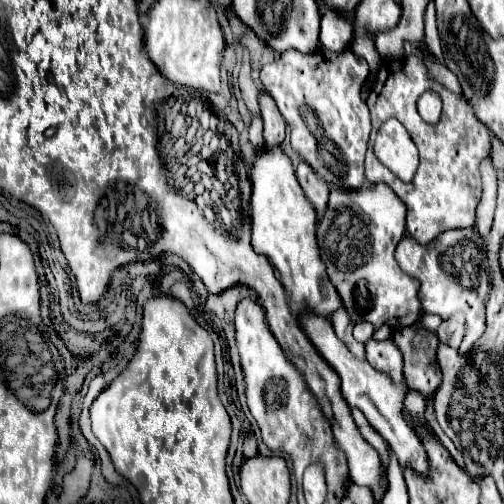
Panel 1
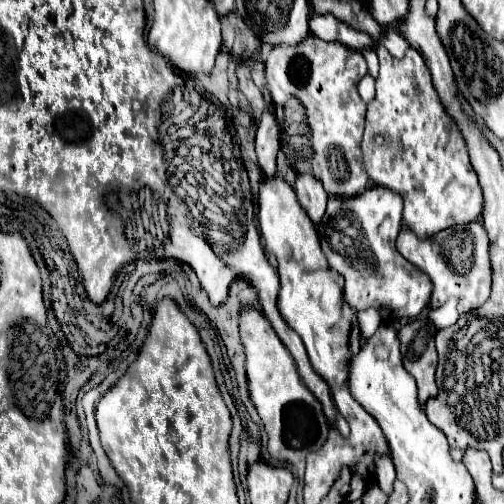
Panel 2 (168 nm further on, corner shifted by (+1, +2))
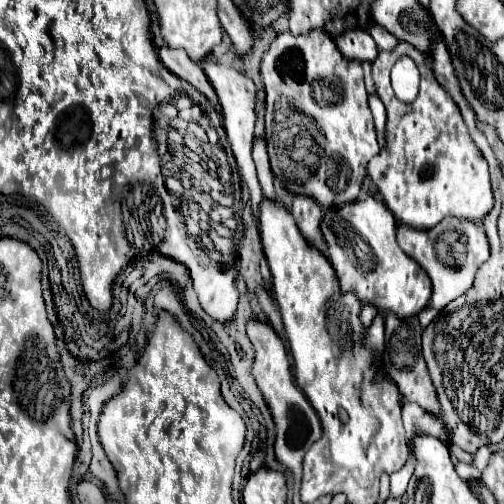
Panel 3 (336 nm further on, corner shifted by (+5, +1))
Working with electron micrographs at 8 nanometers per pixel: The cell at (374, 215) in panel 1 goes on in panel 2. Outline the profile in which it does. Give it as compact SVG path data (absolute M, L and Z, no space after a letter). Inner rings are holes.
M370 187L364 193L356 195L356 197L330 197L328 199L328 211L322 219L322 223L316 227L320 243L322 243L322 251L330 263L330 267L334 271L338 271L346 285L344 285L344 299L356 309L356 311L364 311L368 307L374 309L388 309L392 313L388 313L388 317L392 319L394 313L400 311L400 319L408 317L414 319L430 301L432 295L432 281L428 279L426 273L422 273L418 267L414 267L410 261L406 261L394 241L398 237L398 231L402 227L402 197L398 197L398 193L386 189L386 187Z

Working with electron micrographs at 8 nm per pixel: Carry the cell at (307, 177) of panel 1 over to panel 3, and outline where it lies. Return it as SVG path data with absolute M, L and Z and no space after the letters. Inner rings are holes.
M294 196L294 204L292 204L292 216L298 224L298 228L302 230L304 238L316 246L320 252L326 250L322 236L320 236L320 220L322 220L322 206L310 198L310 196Z

